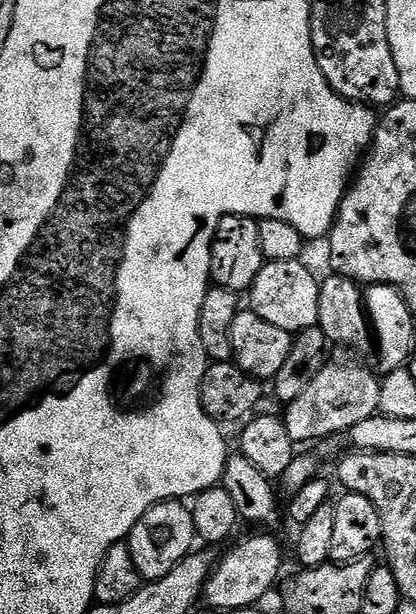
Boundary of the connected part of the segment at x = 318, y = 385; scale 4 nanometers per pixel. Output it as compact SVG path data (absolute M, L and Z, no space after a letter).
M352 357L325 360L306 391L302 391L302 395L292 402L296 404L296 409L286 409L282 417L292 441L320 441L335 433L347 434L358 427L358 423L366 423L366 419L380 413L380 377Z

